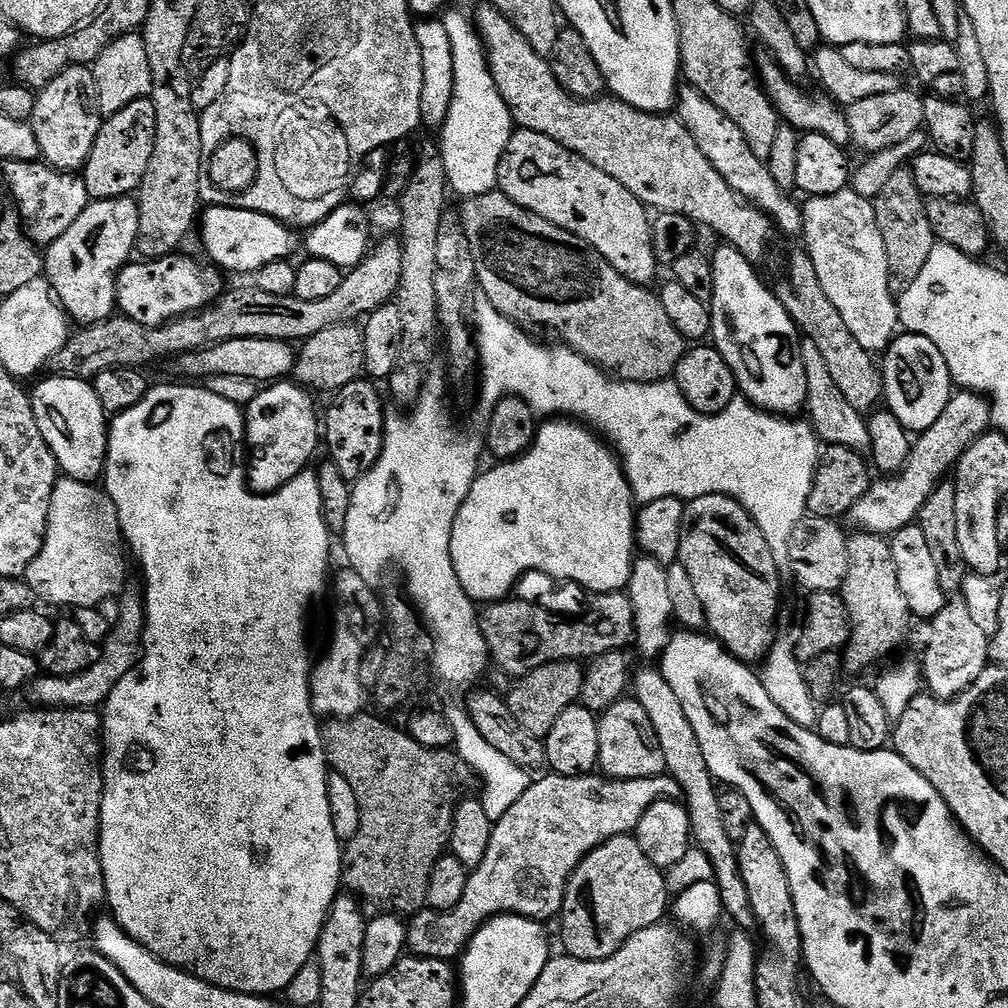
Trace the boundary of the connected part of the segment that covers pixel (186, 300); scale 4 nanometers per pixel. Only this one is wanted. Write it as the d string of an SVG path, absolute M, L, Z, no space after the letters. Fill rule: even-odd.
M185 254L164 256L161 260L129 262L116 273L116 302L119 311L146 326L158 326L178 316L190 316L208 307L221 295L220 278L210 266L203 268Z

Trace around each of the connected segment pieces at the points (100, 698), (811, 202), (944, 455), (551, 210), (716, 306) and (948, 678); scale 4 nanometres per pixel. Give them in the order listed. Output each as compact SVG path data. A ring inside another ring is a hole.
M125 587L119 597L121 617L110 625L108 637L99 645L94 659L85 672L77 676L54 676L44 674L31 685L30 693L37 705L45 708L91 708L99 709L110 698L114 686L130 674L142 655L144 643L144 594L139 587Z
M845 190L805 199L802 207L803 247L814 262L826 298L834 302L850 334L862 342L867 352L883 353L898 335L900 310L894 292L892 296L894 281L886 262L886 242L882 242L882 230L878 230L873 201Z
M957 391L942 410L938 422L915 437L912 453L903 472L880 478L869 488L868 493L856 503L850 513L853 529L873 532L876 536L891 537L892 533L902 530L919 517L926 498L944 476L955 469L960 456L976 439L989 431L992 424L992 405L979 392Z
M521 128L513 131L508 147L504 150L496 183L499 191L518 202L518 206L585 240L594 251L602 254L602 258L606 258L606 262L610 262L610 266L614 266L614 270L618 270L618 274L622 274L630 282L645 286L653 283L651 280L656 276L658 265L652 245L649 209L638 198L634 198L634 194L630 194L630 190L622 186L622 182L614 182L610 174L602 174L602 170L586 162L586 158L566 150L566 146L554 142L554 138L546 138L546 134L534 134L534 130Z
M720 246L716 256L711 257L714 270L714 294L710 301L712 310L711 343L726 358L730 370L736 379L739 395L773 414L796 414L808 403L806 390L806 366L802 362L802 333L790 314L778 302L778 298L769 290L756 268L736 248Z
M963 598L949 599L944 609L932 621L928 632L928 645L924 648L922 659L923 683L927 691L941 700L950 700L962 694L976 681L978 674L989 667L987 634L972 619L966 610Z

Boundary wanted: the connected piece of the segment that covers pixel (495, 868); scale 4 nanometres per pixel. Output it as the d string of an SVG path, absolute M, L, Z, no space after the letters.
M547 774L541 780L533 779L528 785L526 794L522 794L522 798L518 798L518 802L514 802L514 806L510 806L510 810L506 810L506 814L502 814L500 820L495 821L490 834L490 846L486 849L486 858L482 858L482 862L477 868L471 869L468 873L468 881L466 882L466 890L462 893L462 902L458 902L458 906L454 906L449 912L434 912L425 910L417 912L415 916L407 921L408 925L408 947L407 951L414 956L422 958L438 958L439 960L455 961L464 955L464 951L468 949L468 943L474 938L474 934L488 920L493 920L496 916L525 916L531 920L539 920L548 922L551 916L559 917L564 910L564 899L566 898L566 890L570 878L574 874L574 870L580 863L593 851L593 849L606 843L610 838L615 836L626 836L635 833L638 822L641 821L642 814L646 812L650 805L659 800L680 800L680 787L678 782L674 782L674 778L667 774L663 776L651 776L650 778L630 778L629 780L613 780L605 778L600 774L589 774L587 776L558 776L555 774Z

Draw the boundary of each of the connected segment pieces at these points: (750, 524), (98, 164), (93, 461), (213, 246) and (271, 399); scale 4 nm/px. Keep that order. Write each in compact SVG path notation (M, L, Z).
M710 494L709 496L687 501L686 511L684 513L684 529L682 530L682 538L680 539L680 558L678 563L686 566L686 574L690 574L690 579L694 582L694 590L698 593L698 599L702 601L702 610L706 610L706 618L708 619L706 625L707 631L715 639L719 640L732 655L738 657L739 660L743 660L745 664L752 666L755 665L755 660L757 662L763 661L768 654L773 636L776 632L776 617L782 607L782 600L780 600L782 587L778 569L774 566L774 557L770 552L770 547L766 544L766 534L760 529L757 517L747 512L734 498L723 496L722 494Z
M150 98L130 102L130 106L101 123L90 158L82 169L82 179L92 200L123 200L139 193L142 178L146 178L146 166L150 166L150 154L154 154L155 133L156 115Z
M48 374L36 389L31 389L30 395L38 430L42 430L42 438L46 438L46 446L50 446L61 473L69 480L96 484L104 475L108 457L110 420L91 383L73 376Z
M214 204L203 209L198 228L204 231L204 244L212 255L211 263L228 272L255 274L268 263L287 261L296 248L297 233L289 225L254 210Z
M273 382L261 387L260 393L248 403L244 412L244 434L246 437L246 471L248 487L257 494L277 492L286 486L299 472L305 471L316 452L316 447L322 444L322 420L316 416L316 404L313 393L307 388L301 388L295 382Z

